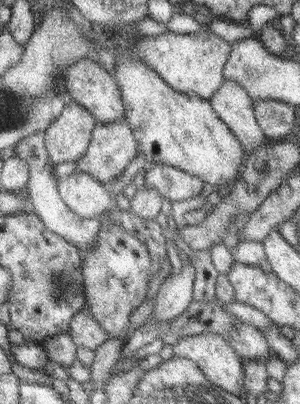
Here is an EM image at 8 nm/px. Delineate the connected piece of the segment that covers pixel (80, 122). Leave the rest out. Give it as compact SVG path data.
M71 100L64 114L43 132L52 165L56 167L83 158L89 141L92 141L91 131L97 123L88 109Z

